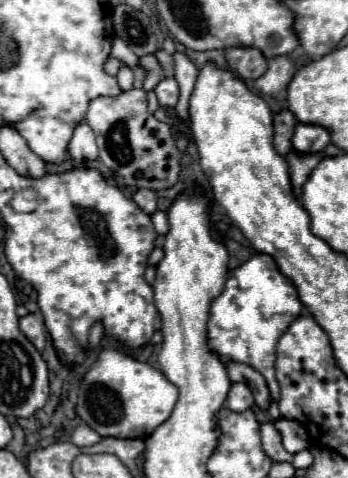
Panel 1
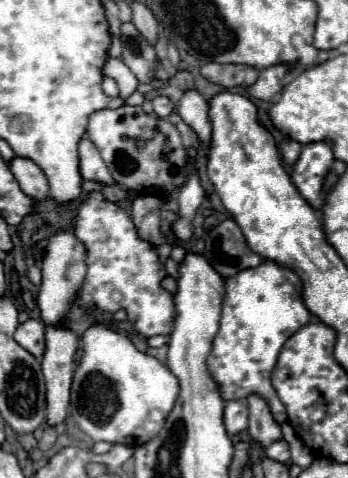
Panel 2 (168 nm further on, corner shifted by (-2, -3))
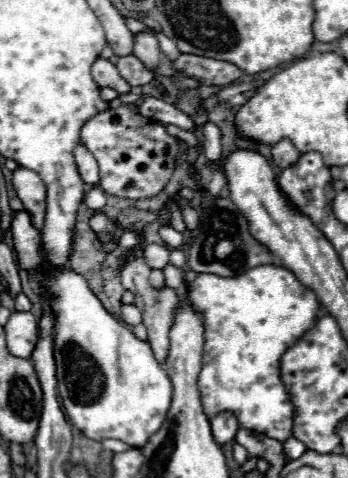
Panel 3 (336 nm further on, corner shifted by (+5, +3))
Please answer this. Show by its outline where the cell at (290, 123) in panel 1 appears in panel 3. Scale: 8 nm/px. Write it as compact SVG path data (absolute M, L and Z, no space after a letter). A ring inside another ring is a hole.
M280 140L278 144L272 146L272 160L280 170L296 164L298 158L300 158L300 152L294 148L290 140Z

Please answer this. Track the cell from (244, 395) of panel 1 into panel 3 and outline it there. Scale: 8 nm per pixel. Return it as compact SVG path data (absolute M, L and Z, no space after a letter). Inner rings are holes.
M232 412L216 414L214 418L210 418L210 426L212 426L212 436L216 444L220 446L224 446L226 442L232 442L238 432L238 420Z

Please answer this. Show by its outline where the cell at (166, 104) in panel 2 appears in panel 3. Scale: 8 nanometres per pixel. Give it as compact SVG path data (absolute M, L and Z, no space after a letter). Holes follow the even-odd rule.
M144 98L138 112L150 120L156 120L162 124L174 124L174 126L184 128L184 130L196 130L198 128L188 114L184 114L178 106L162 100L162 98Z

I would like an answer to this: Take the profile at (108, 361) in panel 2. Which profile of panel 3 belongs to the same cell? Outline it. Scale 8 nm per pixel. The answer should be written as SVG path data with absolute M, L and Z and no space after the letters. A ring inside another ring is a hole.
M14 212L10 230L18 266L36 276L38 288L48 296L46 306L54 314L56 380L68 420L92 440L116 438L142 448L164 424L172 400L170 378L152 356L150 344L136 338L126 324L106 312L82 274L68 266L44 268L42 236L34 228L30 212Z

